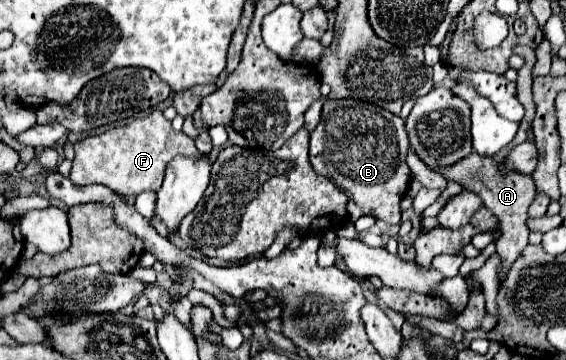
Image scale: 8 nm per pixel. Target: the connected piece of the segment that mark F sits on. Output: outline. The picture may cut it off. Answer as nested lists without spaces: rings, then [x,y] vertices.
[[[158,109],[124,127],[114,127],[102,135],[86,137],[74,145],[74,151],[76,159],[72,161],[70,181],[74,185],[100,183],[118,195],[140,195],[148,189],[158,191],[164,179],[164,169],[176,155],[200,155],[194,139],[184,133],[176,133],[172,123]]]

